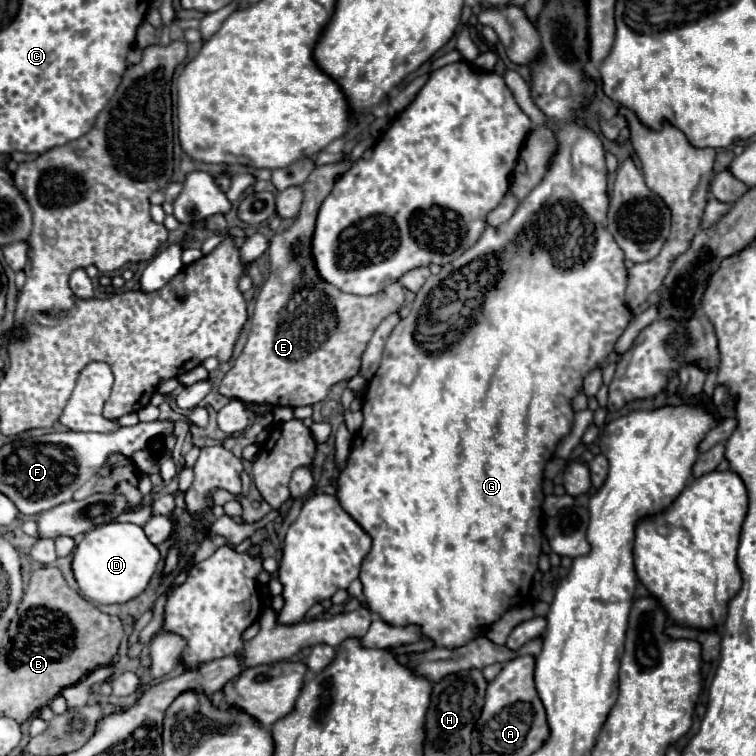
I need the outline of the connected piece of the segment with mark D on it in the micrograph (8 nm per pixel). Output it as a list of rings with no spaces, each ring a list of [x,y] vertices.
[[[110,522],[110,524],[104,524],[100,528],[86,532],[84,538],[76,544],[76,548],[72,552],[72,570],[74,570],[74,578],[76,578],[78,588],[84,598],[98,602],[98,604],[120,604],[120,602],[128,602],[128,600],[136,598],[148,586],[148,582],[158,566],[158,560],[160,560],[158,548],[154,544],[150,544],[150,540],[146,538],[146,534],[140,526],[128,524],[128,522]]]

